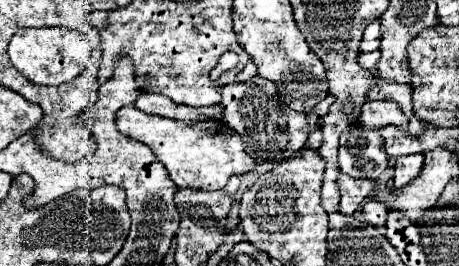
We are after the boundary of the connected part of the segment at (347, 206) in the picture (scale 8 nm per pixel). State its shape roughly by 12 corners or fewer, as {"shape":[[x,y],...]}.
{"shape":[[340,175],[340,211],[356,213],[376,189],[374,179]]}

